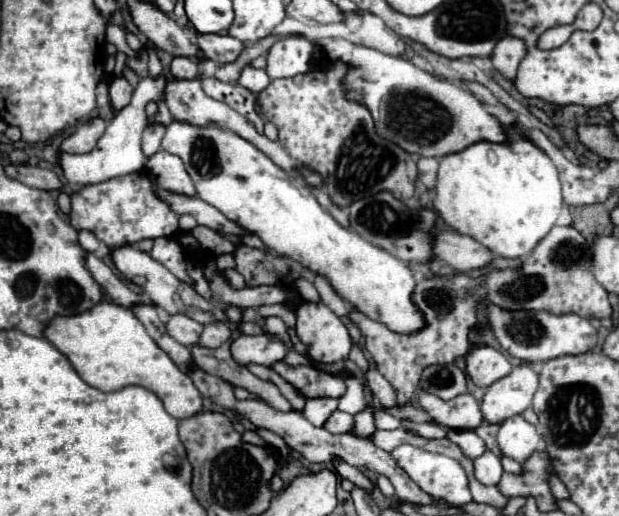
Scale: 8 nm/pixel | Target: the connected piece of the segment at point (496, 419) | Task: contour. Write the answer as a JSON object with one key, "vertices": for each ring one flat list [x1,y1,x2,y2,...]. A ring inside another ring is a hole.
{"vertices":[[527,363,515,367,507,377,495,381,483,395,481,413,491,425,499,425,509,417,521,415,533,399,539,385,539,373]]}

